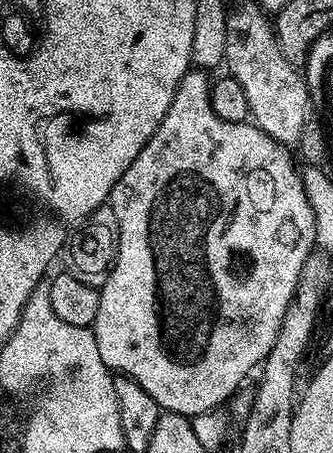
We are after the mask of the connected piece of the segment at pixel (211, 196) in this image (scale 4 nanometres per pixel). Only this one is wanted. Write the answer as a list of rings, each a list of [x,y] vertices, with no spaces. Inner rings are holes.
[[[189,69],[188,75],[184,77],[178,84],[178,92],[174,92],[174,100],[170,104],[170,108],[166,112],[166,116],[162,120],[162,124],[158,124],[158,128],[154,132],[154,136],[150,136],[150,140],[146,144],[146,148],[142,148],[142,152],[138,152],[138,156],[134,160],[134,164],[130,164],[130,168],[126,168],[126,172],[122,172],[122,176],[118,180],[118,184],[114,184],[110,205],[114,208],[114,216],[118,220],[118,241],[116,242],[116,260],[112,264],[112,271],[109,272],[108,278],[103,286],[99,287],[100,291],[100,307],[98,308],[98,316],[94,323],[94,333],[96,335],[96,343],[98,344],[98,356],[102,356],[102,364],[106,364],[109,370],[116,374],[125,374],[126,377],[134,379],[138,384],[142,384],[142,388],[146,388],[146,392],[150,392],[150,396],[154,396],[154,400],[160,405],[161,411],[169,414],[187,414],[189,416],[198,413],[204,413],[207,410],[213,410],[216,407],[223,407],[243,387],[245,384],[244,377],[255,371],[257,367],[263,363],[264,357],[270,352],[270,348],[274,348],[274,340],[278,340],[278,332],[282,328],[282,320],[286,316],[286,308],[292,302],[292,295],[296,292],[296,285],[300,279],[302,268],[306,264],[306,260],[314,253],[314,247],[317,245],[316,240],[316,217],[310,208],[310,200],[304,191],[304,179],[301,171],[296,170],[296,166],[292,163],[289,147],[282,146],[275,142],[270,136],[266,136],[266,132],[262,132],[251,121],[246,122],[227,122],[222,120],[214,112],[212,107],[212,88],[210,78],[203,69]]]

